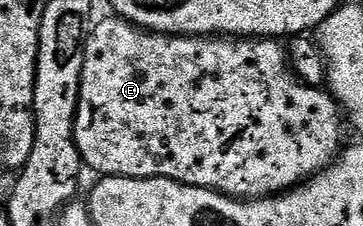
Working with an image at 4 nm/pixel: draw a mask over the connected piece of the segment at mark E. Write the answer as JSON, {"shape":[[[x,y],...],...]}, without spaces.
{"shape":[[[119,17],[104,19],[95,24],[88,32],[88,44],[84,46],[84,64],[82,65],[82,81],[80,82],[80,100],[76,110],[76,148],[80,154],[83,166],[92,171],[97,171],[97,176],[107,177],[117,175],[127,179],[173,179],[179,183],[185,183],[191,187],[201,187],[211,191],[220,191],[224,195],[231,195],[233,199],[262,199],[269,195],[279,195],[285,191],[291,191],[293,187],[299,187],[306,179],[312,178],[318,171],[323,171],[329,163],[335,160],[342,150],[340,138],[344,135],[346,119],[342,114],[342,108],[336,99],[327,90],[319,87],[311,87],[301,81],[296,76],[296,72],[288,64],[288,53],[283,42],[274,39],[257,39],[255,37],[205,37],[202,35],[157,35],[146,31],[142,27],[136,27],[132,23],[127,23]]]}

